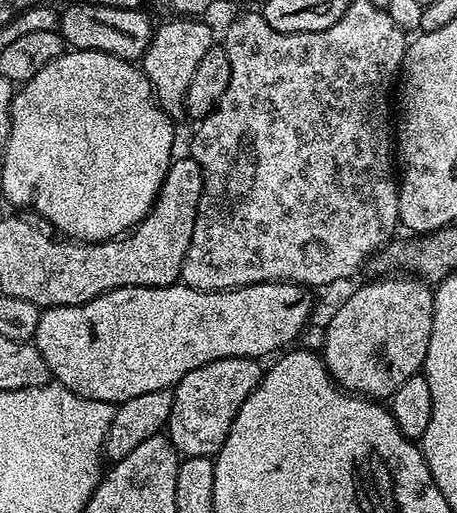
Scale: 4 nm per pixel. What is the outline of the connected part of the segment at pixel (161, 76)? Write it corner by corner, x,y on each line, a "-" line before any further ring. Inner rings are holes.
171,17
168,23
163,23
154,28
151,44
147,46
141,60
141,70
151,83
155,93
155,101
163,108
163,112
173,121
184,118
185,93
189,89
189,81
193,81
193,72
205,53
213,45
211,27
207,23
199,23
195,17

